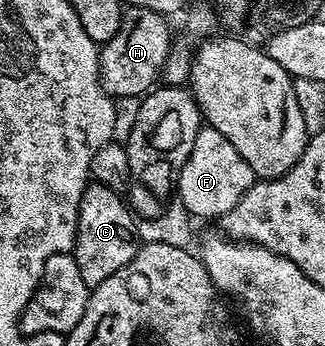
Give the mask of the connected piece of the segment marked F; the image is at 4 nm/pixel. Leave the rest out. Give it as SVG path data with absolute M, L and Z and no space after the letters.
M203 125L196 133L196 142L192 145L192 153L188 153L188 161L184 161L184 165L177 172L176 199L178 195L188 214L195 215L198 219L217 220L224 213L228 213L228 209L232 209L232 205L236 205L236 201L240 201L240 197L244 197L244 193L255 182L253 169L248 161L244 161L244 157L240 157L240 153L236 153L236 145L232 145L232 141L224 137L224 133L216 133L216 129Z

